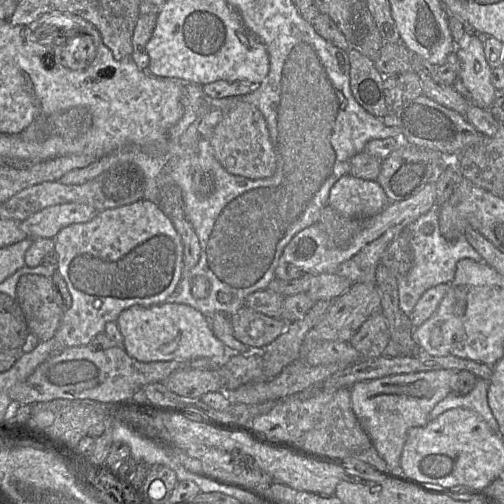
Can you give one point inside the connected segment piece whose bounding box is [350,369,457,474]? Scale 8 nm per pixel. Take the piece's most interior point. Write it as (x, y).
(386, 408)

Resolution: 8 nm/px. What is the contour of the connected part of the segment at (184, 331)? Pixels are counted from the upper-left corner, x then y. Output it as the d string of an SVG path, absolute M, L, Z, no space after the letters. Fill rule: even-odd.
M174 301L143 307L132 306L117 318L123 336L122 347L140 362L189 361L201 357L229 356L229 351L211 329L210 321L190 305Z

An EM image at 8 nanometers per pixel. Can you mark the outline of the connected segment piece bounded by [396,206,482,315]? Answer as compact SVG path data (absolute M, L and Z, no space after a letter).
M437 206L419 216L406 228L412 234L413 264L406 275L396 280L399 307L405 314L410 315L425 291L438 284L452 282L458 261L468 258L476 262L482 262L482 257L466 240L464 235L455 241L448 241L442 236L439 229L439 208Z

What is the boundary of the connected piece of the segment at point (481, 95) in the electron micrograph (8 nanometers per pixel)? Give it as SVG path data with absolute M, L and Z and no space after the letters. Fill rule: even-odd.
M478 33L457 45L460 61L459 78L470 94L470 101L477 107L488 109L497 98L496 89L491 83L492 68L486 61L484 44Z

